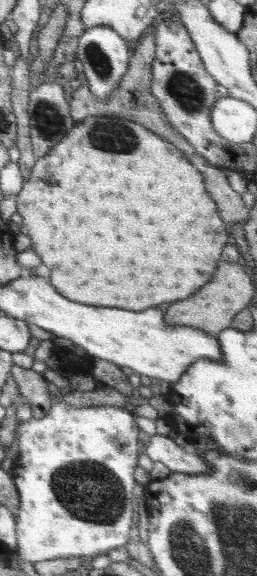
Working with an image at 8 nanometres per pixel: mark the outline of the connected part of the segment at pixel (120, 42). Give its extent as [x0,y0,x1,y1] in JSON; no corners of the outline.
[78,25,131,99]

